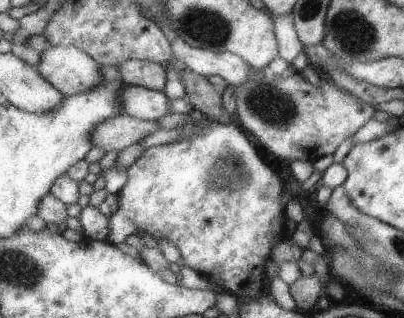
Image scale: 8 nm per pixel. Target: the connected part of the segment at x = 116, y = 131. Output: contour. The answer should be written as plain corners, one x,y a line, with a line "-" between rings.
119,114
103,119
90,132
90,144
103,150
118,152
134,142
139,142
150,132
158,129
156,121
139,120

